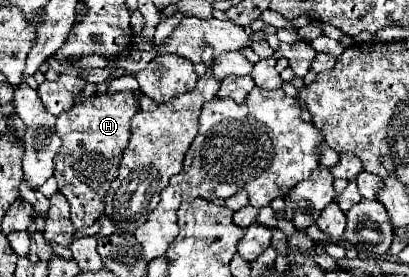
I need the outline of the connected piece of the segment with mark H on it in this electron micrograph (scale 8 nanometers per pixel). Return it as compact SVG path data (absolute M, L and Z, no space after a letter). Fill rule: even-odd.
M119 91L113 95L91 95L85 101L75 103L71 111L57 117L57 133L63 143L55 155L53 177L57 179L59 191L71 205L71 223L75 225L75 231L85 231L105 215L103 197L119 173L123 149L131 137L129 121L135 113L139 113L135 93Z

